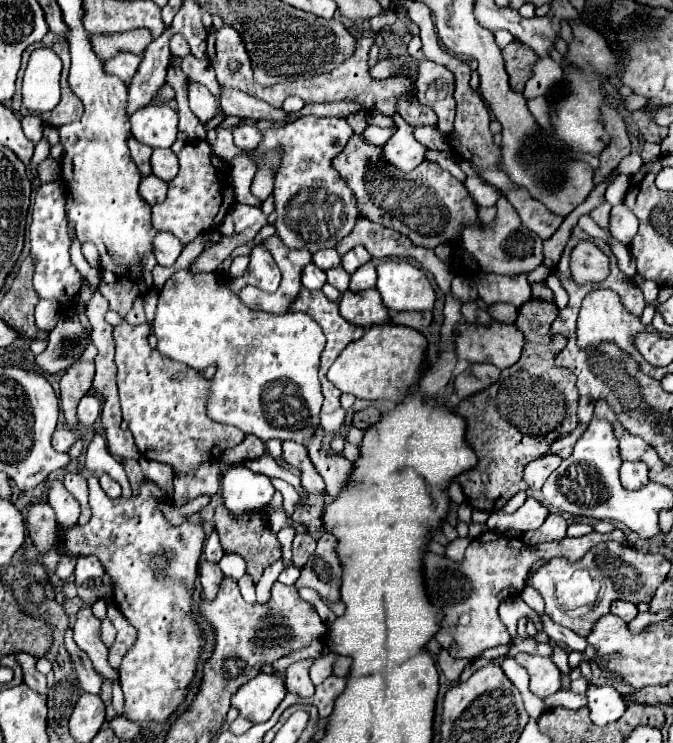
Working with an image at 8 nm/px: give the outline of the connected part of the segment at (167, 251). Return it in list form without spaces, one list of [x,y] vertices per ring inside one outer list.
[[[158,232],[158,236],[154,238],[154,256],[158,265],[169,267],[172,266],[180,252],[182,252],[182,244],[180,240],[176,240],[172,234],[168,232]]]

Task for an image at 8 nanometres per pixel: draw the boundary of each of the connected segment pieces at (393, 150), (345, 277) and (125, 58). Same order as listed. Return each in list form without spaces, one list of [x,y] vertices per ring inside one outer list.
[[[398,114],[392,116],[394,122],[398,126],[398,130],[384,146],[382,146],[382,156],[380,160],[390,164],[396,170],[402,172],[410,172],[414,170],[422,160],[424,160],[424,152],[426,146],[422,146],[414,134],[412,134],[412,126],[407,124],[405,120]]]
[[[338,266],[338,268],[328,270],[326,274],[328,274],[328,284],[332,284],[334,288],[338,288],[340,292],[346,292],[346,290],[348,290],[350,274],[348,274],[348,272],[344,272],[340,266]]]
[[[120,50],[114,58],[104,62],[104,72],[110,74],[110,76],[118,76],[128,86],[130,80],[134,78],[134,74],[136,74],[140,62],[142,62],[142,56],[138,56],[134,52]]]

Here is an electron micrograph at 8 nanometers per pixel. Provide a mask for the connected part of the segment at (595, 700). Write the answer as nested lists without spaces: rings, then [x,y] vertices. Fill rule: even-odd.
[[[581,661],[579,667],[582,676],[588,680],[586,696],[588,696],[588,708],[592,722],[597,726],[605,726],[614,722],[614,720],[618,720],[626,710],[620,692],[616,692],[612,686],[594,686],[588,661]],[[620,700],[622,700],[622,710],[620,710]]]

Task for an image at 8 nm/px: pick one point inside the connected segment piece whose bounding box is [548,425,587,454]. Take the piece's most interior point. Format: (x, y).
(568, 441)

